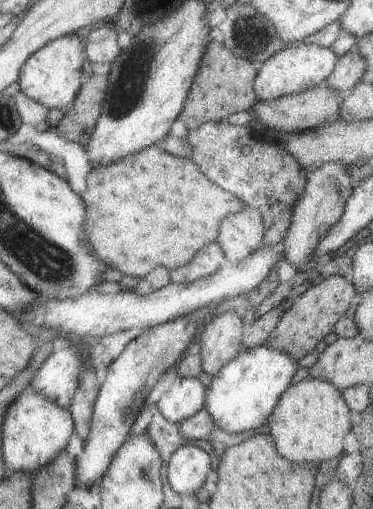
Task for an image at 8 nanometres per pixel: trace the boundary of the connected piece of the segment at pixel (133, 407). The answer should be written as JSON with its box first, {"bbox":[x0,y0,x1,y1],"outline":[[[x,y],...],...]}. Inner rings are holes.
{"bbox":[74,310,203,487],"outline":[[[196,310],[190,315],[182,315],[163,325],[146,329],[142,335],[132,339],[110,364],[92,407],[92,419],[90,419],[88,435],[84,439],[82,453],[75,458],[74,487],[78,485],[90,487],[96,481],[101,481],[110,465],[109,461],[129,437],[130,428],[144,406],[148,393],[154,389],[158,379],[167,370],[174,369],[203,320]]]}

